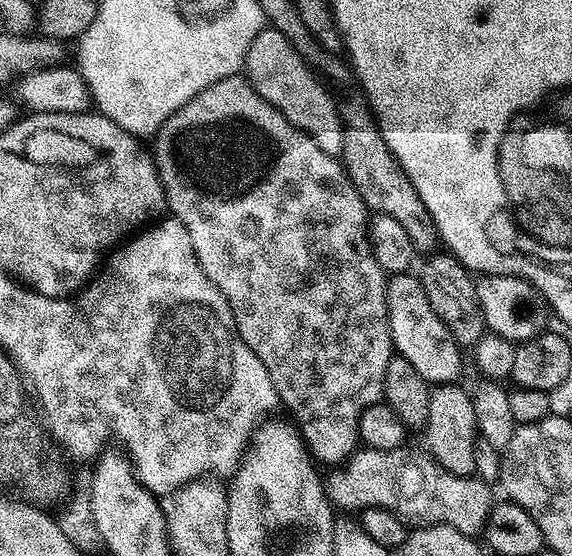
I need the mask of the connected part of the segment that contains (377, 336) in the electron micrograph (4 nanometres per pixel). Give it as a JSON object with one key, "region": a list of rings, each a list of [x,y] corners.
{"region":[[[241,74],[228,76],[207,86],[207,90],[195,94],[191,102],[187,102],[176,114],[167,118],[157,135],[152,137],[151,155],[157,167],[159,182],[165,191],[166,209],[171,213],[172,219],[187,226],[187,234],[191,238],[195,258],[199,266],[203,266],[203,274],[211,278],[213,285],[229,303],[229,309],[235,318],[235,327],[243,342],[247,342],[259,362],[267,366],[267,374],[271,374],[278,401],[290,412],[288,415],[305,441],[309,455],[323,466],[344,465],[358,451],[357,427],[363,410],[367,410],[367,406],[382,403],[387,362],[391,362],[395,354],[387,318],[387,274],[379,266],[379,262],[375,262],[375,254],[367,235],[371,216],[363,198],[359,198],[359,190],[355,190],[351,178],[345,172],[345,165],[338,157],[323,154],[323,150],[315,146],[315,142],[306,132],[300,132],[294,124],[287,122],[287,118],[283,118],[283,114],[275,110],[275,106],[271,106],[271,102],[264,100]]]}

